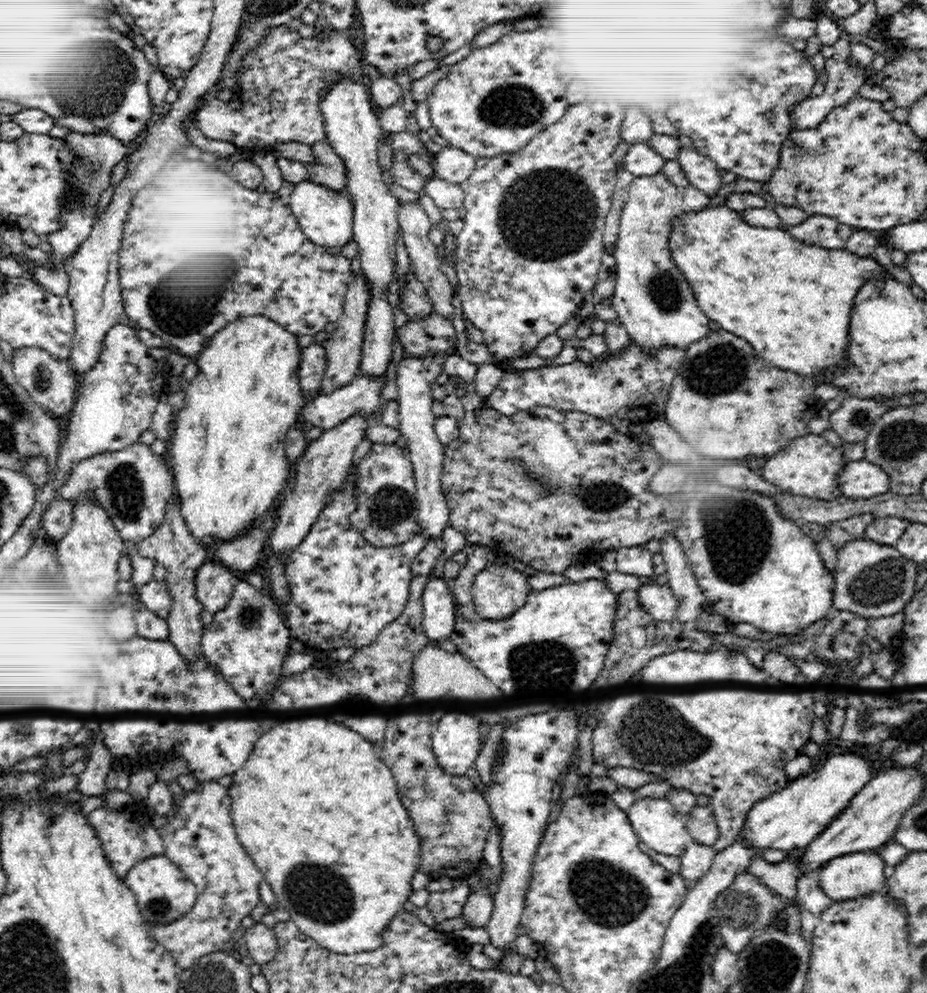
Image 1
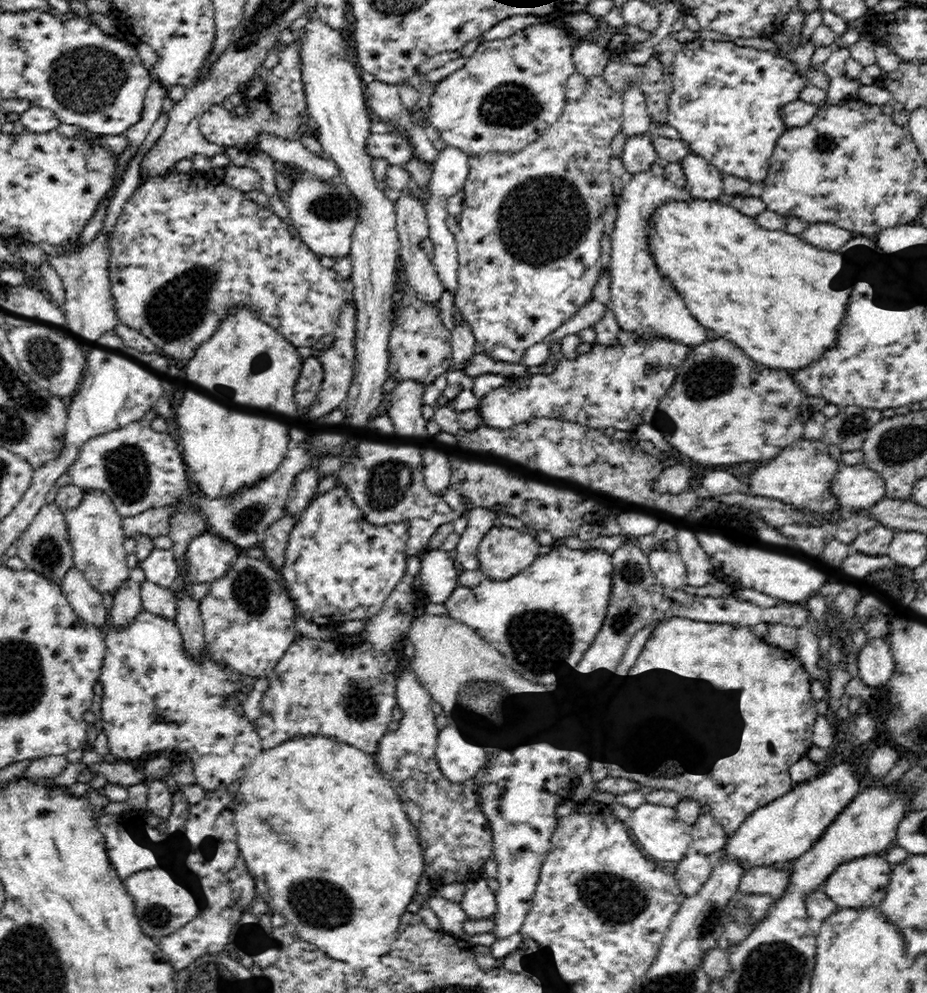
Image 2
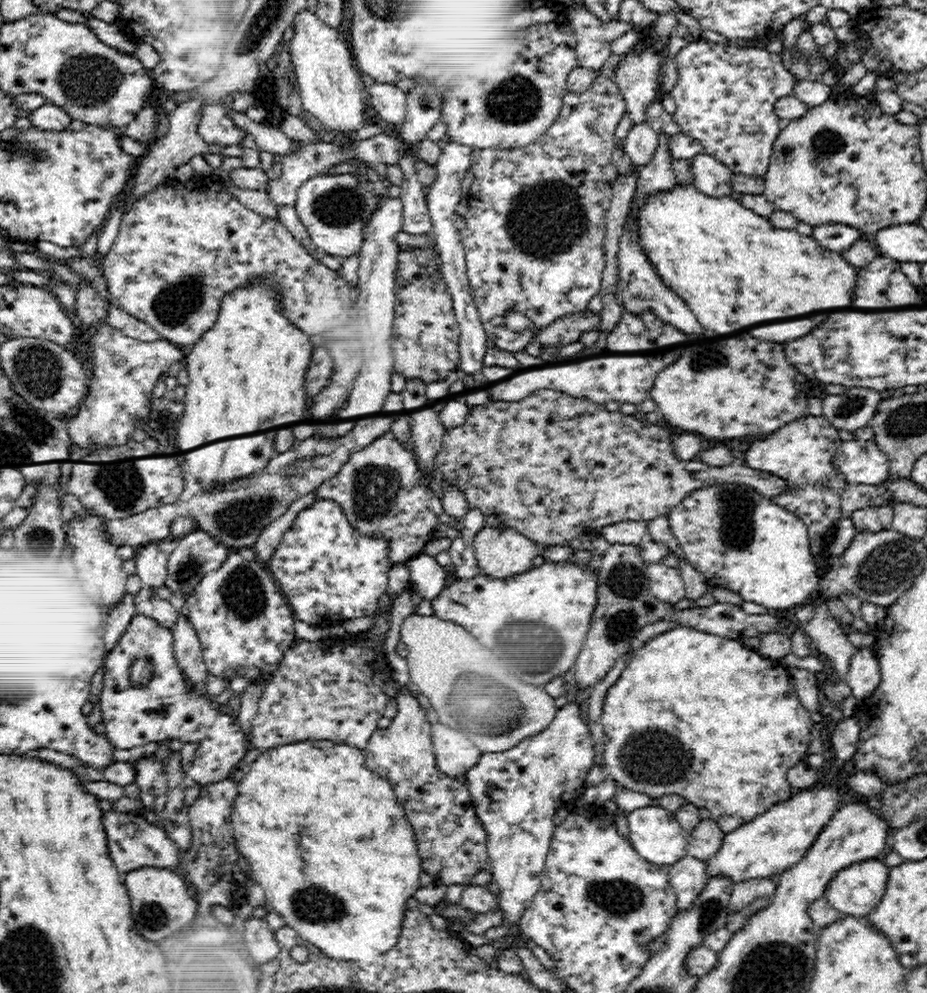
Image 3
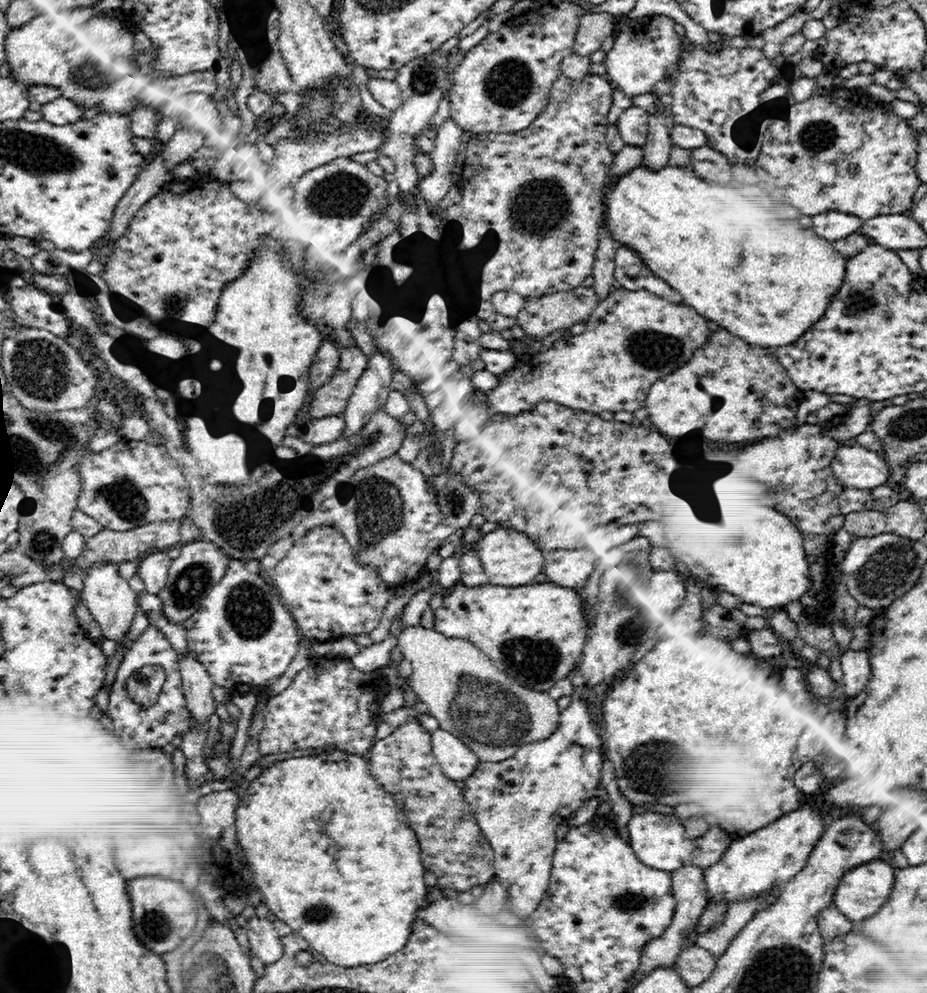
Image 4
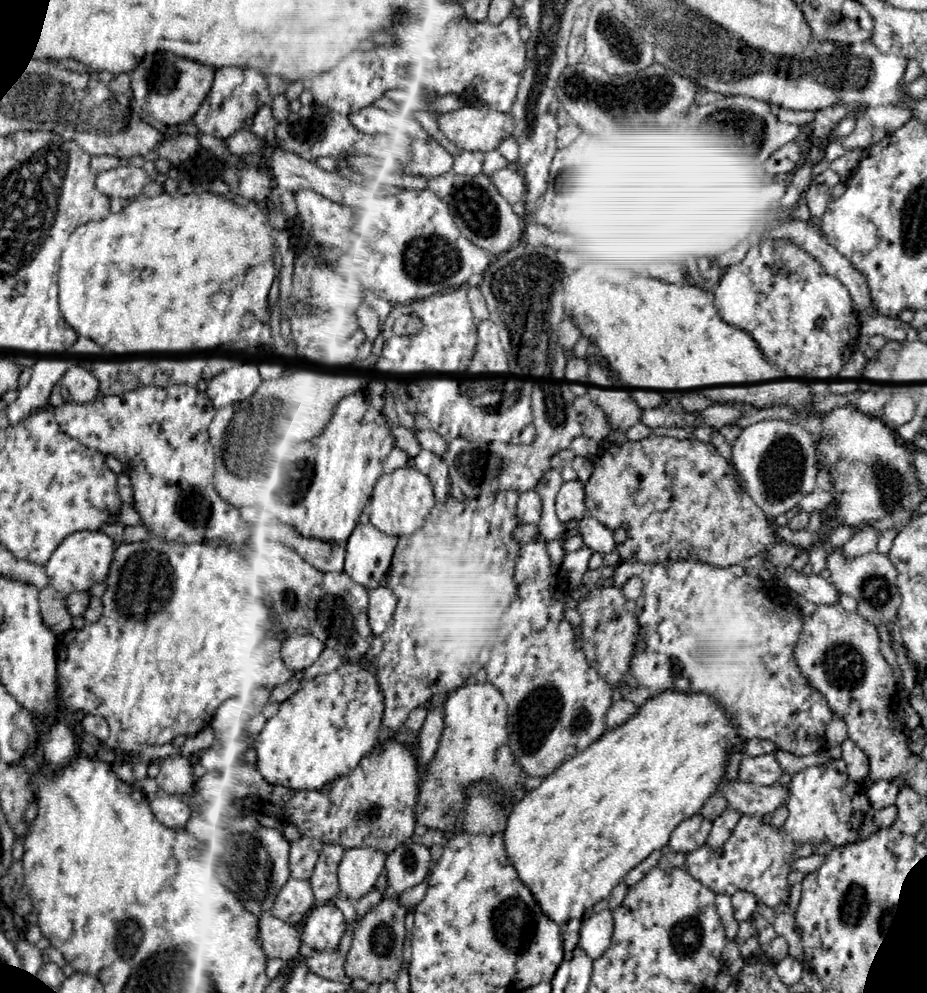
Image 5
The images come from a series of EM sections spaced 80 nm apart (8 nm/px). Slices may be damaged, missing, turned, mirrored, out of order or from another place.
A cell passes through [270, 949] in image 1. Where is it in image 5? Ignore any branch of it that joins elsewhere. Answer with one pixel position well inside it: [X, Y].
[127, 182]

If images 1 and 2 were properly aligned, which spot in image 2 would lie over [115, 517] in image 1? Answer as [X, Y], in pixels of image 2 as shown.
[120, 493]

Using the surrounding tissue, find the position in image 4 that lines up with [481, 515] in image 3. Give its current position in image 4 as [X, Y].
[488, 528]

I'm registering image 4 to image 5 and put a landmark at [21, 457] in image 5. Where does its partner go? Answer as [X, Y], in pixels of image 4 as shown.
[581, 929]

